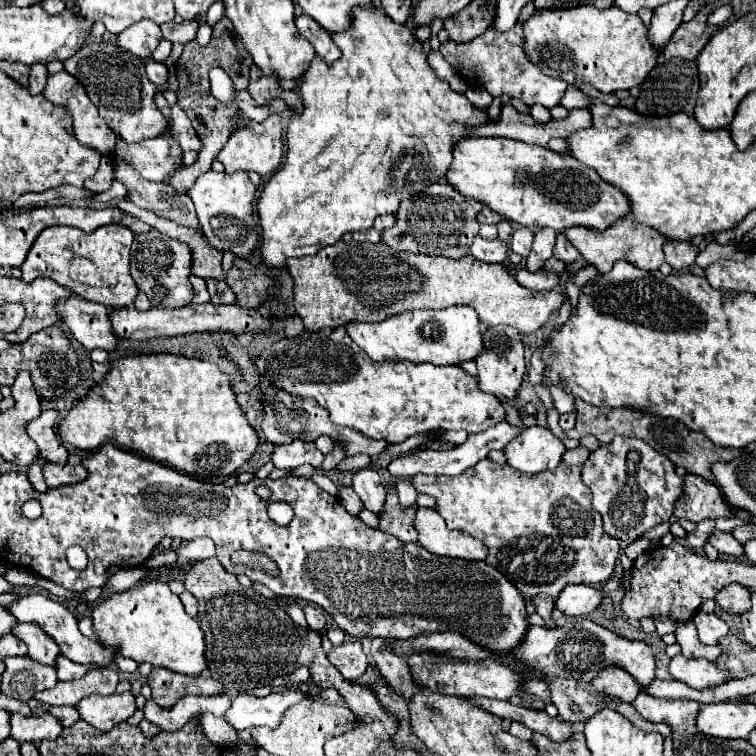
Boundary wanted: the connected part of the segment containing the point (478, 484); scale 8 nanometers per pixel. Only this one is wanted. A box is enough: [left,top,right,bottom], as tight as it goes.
[412,459,620,597]

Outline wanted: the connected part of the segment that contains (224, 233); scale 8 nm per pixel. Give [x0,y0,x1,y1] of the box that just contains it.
[188,171,258,257]

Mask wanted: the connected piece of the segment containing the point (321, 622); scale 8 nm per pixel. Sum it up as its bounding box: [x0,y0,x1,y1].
[304,605,326,633]

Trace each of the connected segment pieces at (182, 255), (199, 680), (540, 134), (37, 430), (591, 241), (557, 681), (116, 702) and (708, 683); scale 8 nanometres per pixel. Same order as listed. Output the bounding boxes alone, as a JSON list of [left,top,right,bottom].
[[130,229,192,307],[148,669,224,709],[468,105,592,145],[28,409,68,465],[564,217,664,273],[548,677,672,739],[78,691,136,733],[668,655,730,689]]

